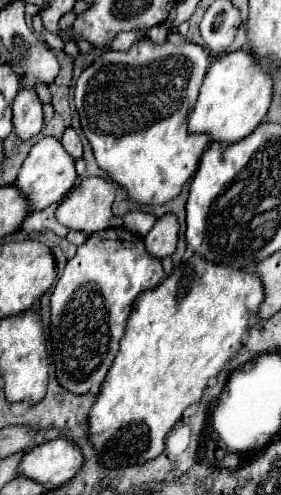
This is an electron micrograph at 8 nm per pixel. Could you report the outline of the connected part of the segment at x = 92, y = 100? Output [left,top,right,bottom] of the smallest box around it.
[75,40,209,206]

